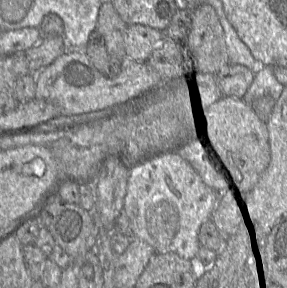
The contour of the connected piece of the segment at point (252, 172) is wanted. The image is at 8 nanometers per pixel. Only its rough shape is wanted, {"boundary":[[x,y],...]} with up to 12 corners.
{"boundary":[[220,97],[202,118],[230,187],[249,193],[271,158],[250,103]]}

